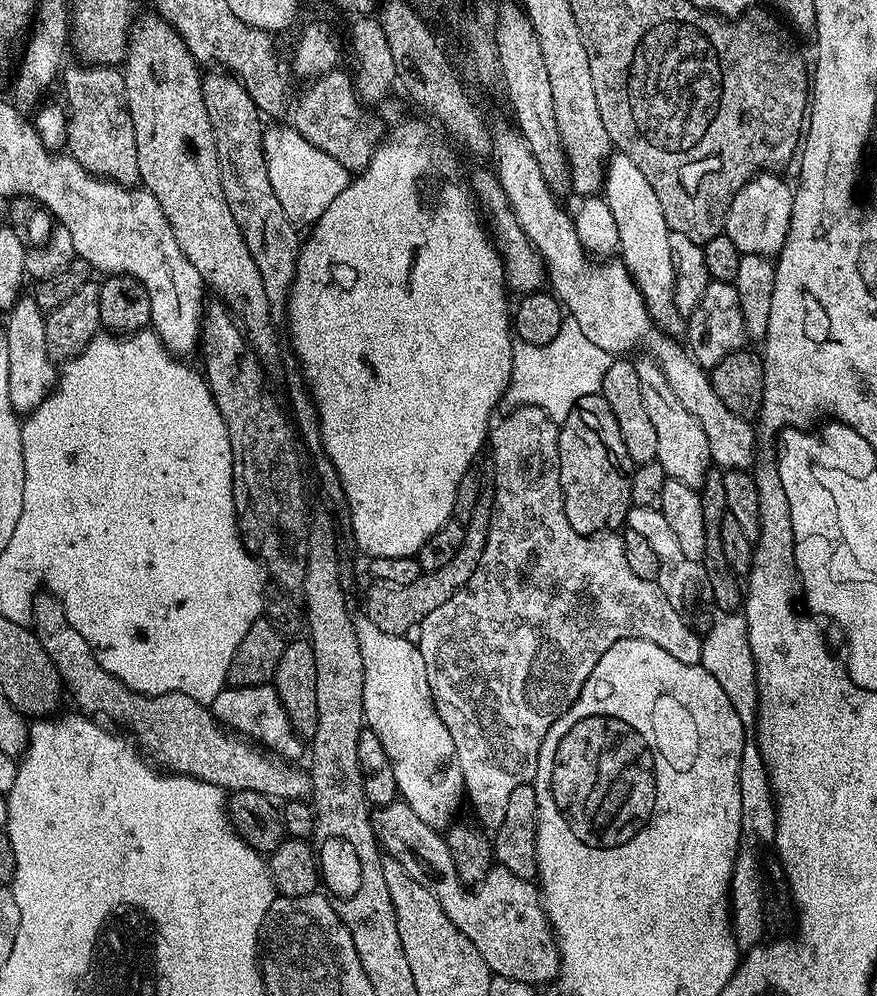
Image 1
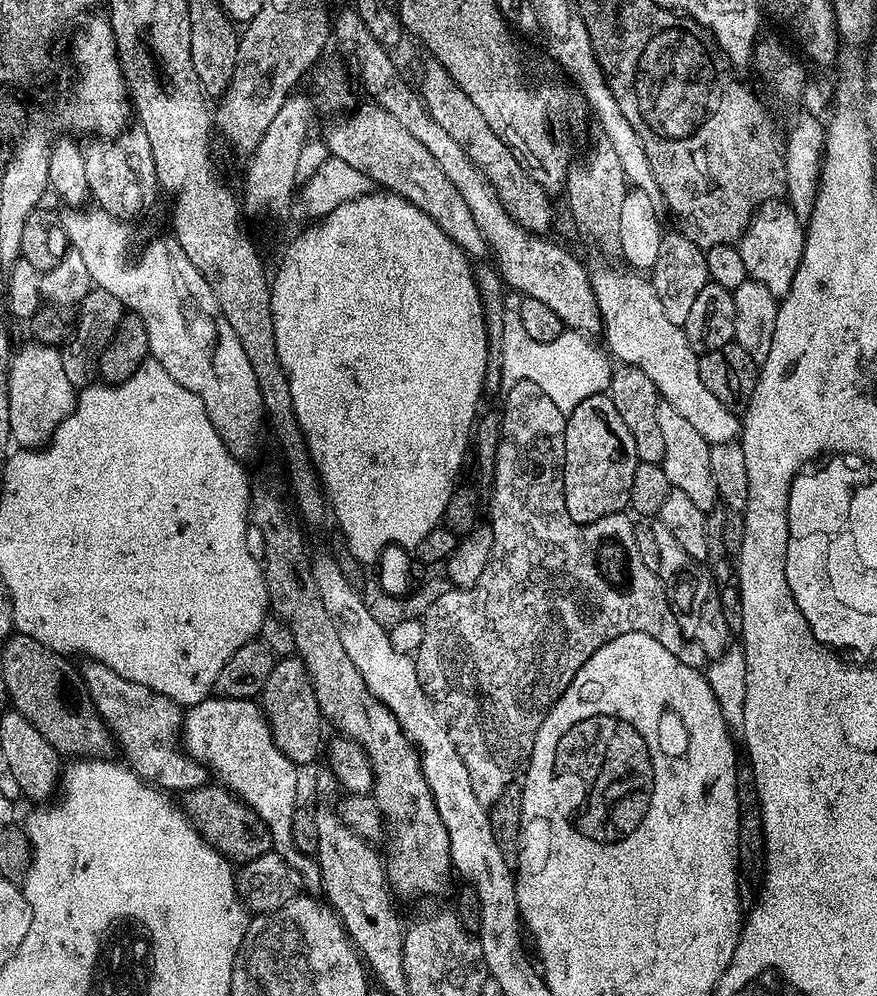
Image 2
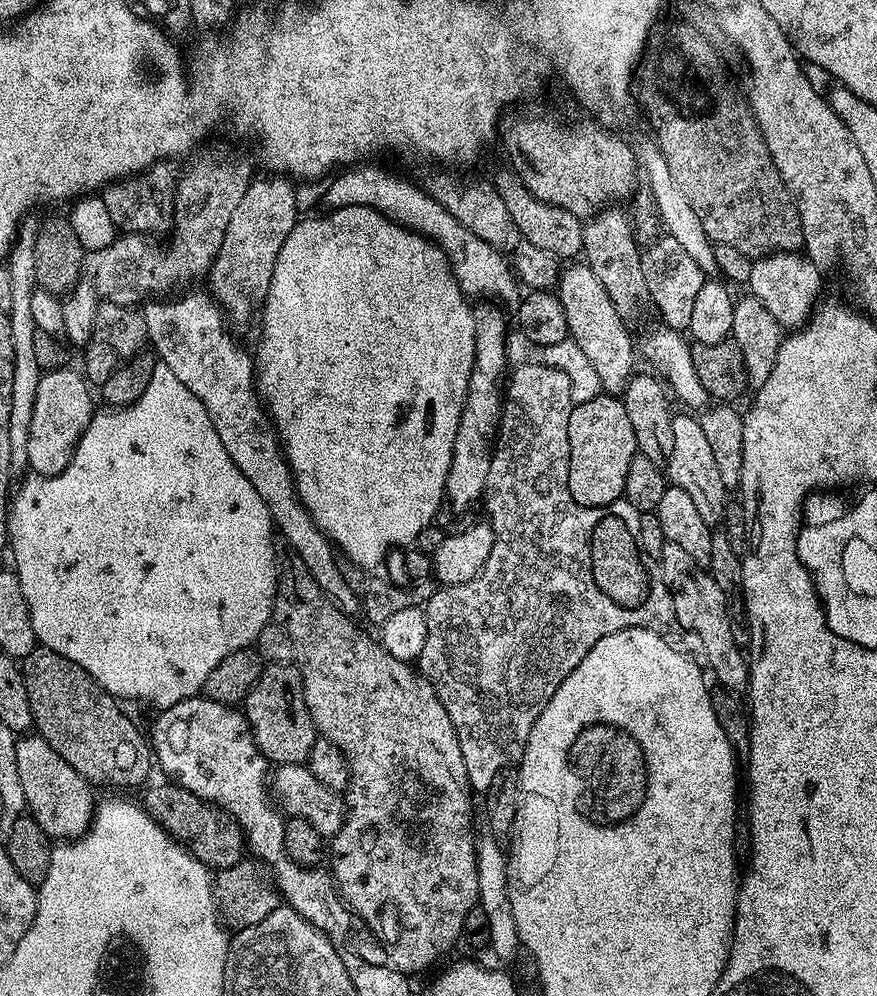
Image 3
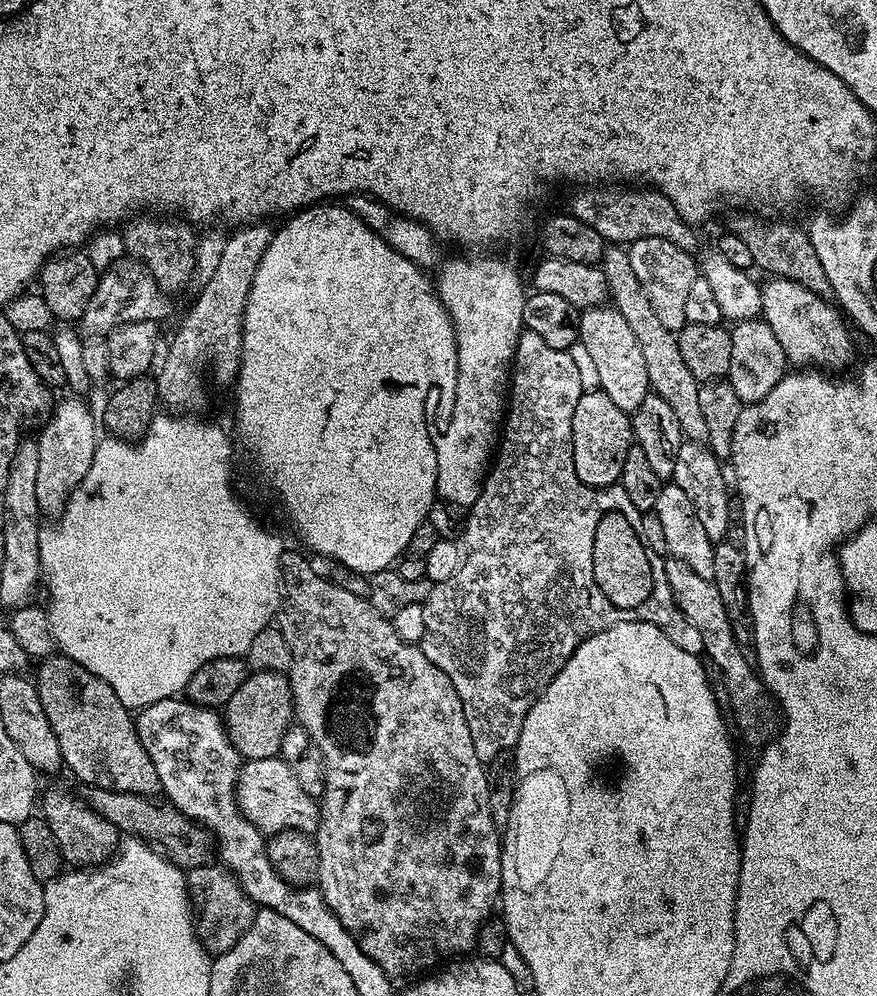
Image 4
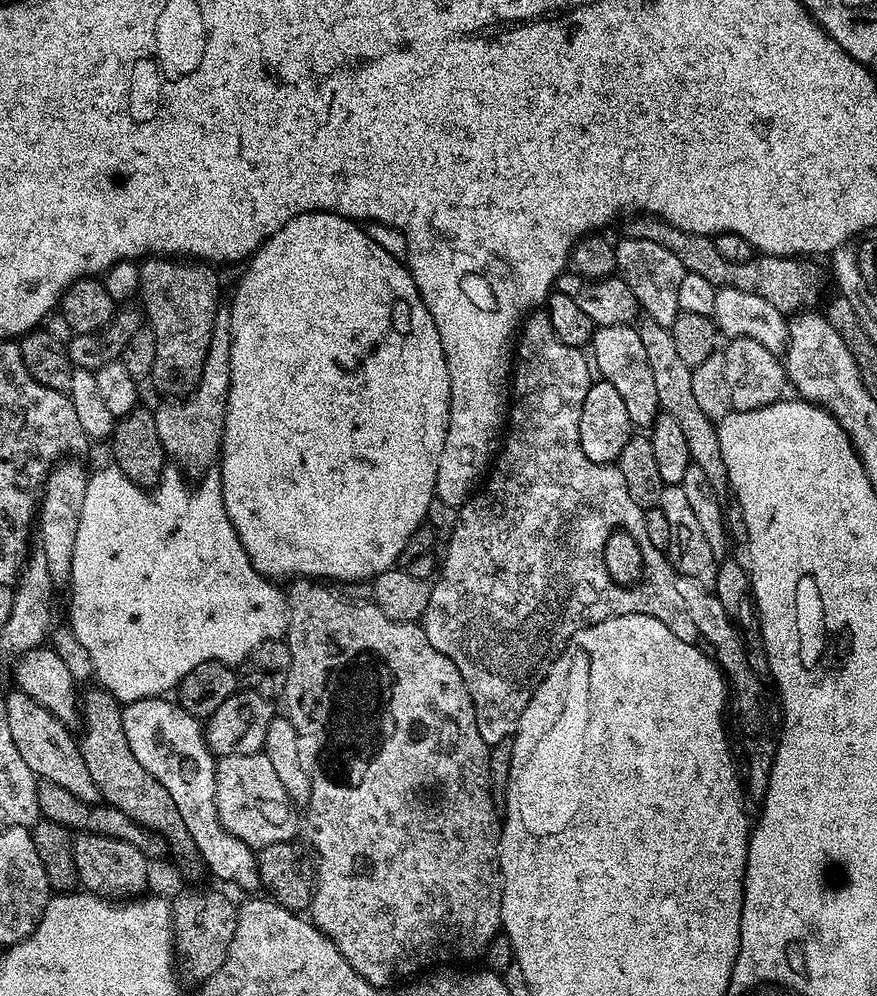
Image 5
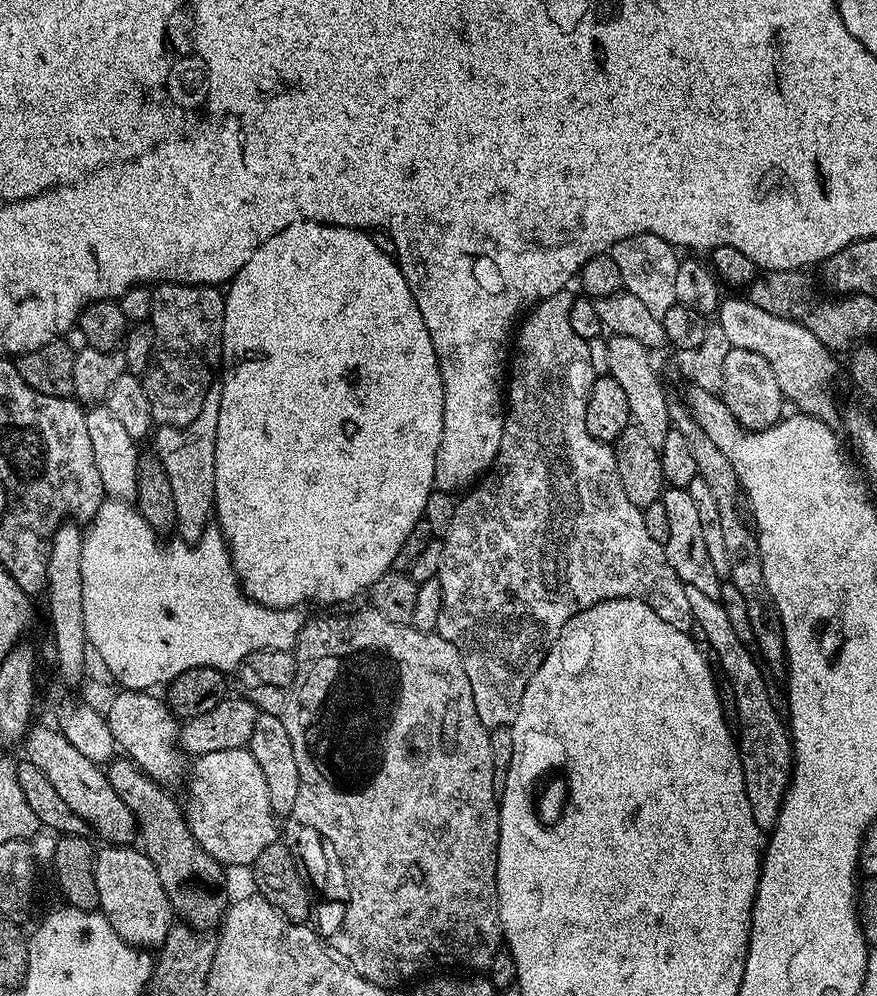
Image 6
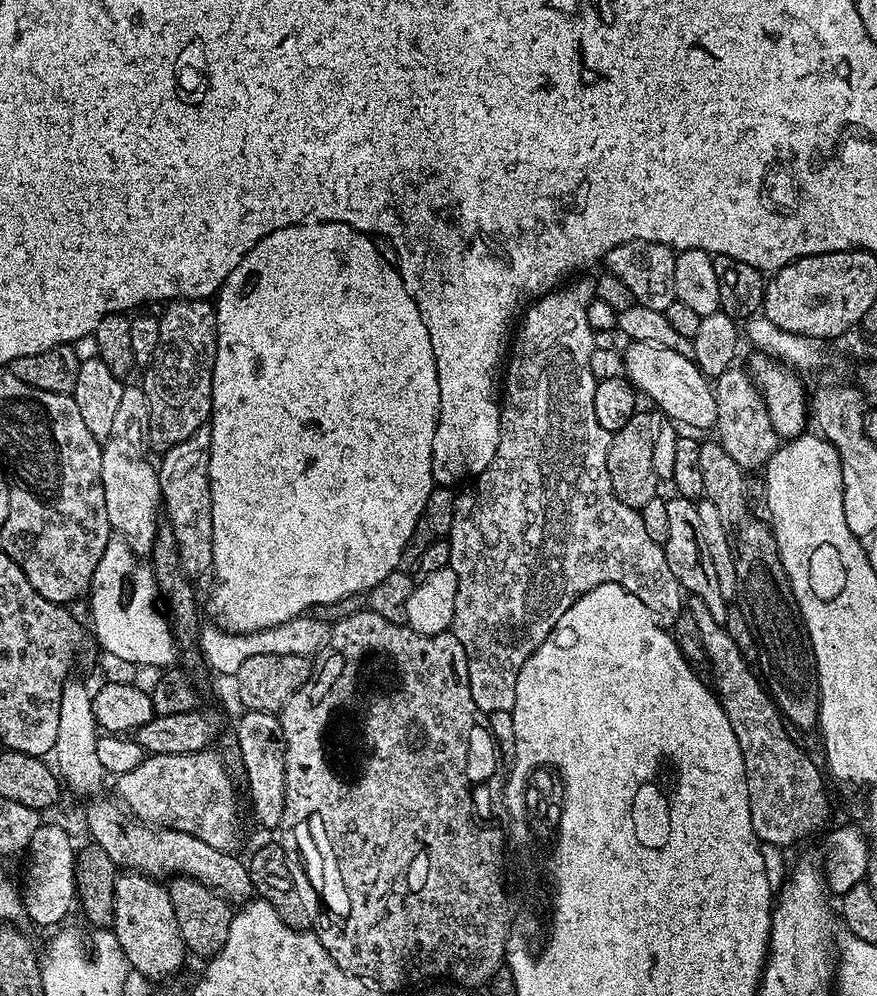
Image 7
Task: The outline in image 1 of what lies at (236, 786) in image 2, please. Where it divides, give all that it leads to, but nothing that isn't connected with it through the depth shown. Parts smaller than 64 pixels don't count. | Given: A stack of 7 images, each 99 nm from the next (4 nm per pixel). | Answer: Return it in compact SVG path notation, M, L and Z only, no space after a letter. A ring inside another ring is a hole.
M271 683L245 688L226 686L210 702L212 715L225 728L257 743L261 748L274 753L282 760L299 761L299 756L306 752L305 741L294 730L275 687Z

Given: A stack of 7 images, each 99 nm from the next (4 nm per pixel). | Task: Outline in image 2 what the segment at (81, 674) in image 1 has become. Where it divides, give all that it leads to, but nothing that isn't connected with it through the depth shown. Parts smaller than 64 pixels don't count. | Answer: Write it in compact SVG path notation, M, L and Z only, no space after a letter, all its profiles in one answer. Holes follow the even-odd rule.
M85 659L83 663L83 691L92 699L97 716L112 733L118 748L120 744L127 767L141 780L168 794L183 794L209 783L208 769L181 747L184 712L177 701L122 674L114 674L110 666L99 664L97 660Z

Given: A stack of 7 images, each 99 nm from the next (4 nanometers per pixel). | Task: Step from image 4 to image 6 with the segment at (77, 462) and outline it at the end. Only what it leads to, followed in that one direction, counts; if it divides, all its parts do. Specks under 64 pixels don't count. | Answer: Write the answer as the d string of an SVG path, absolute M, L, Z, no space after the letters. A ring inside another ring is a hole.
M65 522L57 528L52 535L52 543L48 545L48 583L46 597L48 596L48 620L52 623L52 644L56 647L56 664L60 667L60 676L70 683L83 681L83 651L88 645L88 635L84 633L84 619L82 618L82 542L84 532L74 522Z

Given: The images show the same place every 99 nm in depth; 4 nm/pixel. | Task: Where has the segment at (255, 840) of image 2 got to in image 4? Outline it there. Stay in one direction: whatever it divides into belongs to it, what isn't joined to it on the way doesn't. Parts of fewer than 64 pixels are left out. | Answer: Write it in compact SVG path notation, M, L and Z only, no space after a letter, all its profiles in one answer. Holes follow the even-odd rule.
M91 786L81 787L78 795L95 812L102 814L102 818L109 820L125 837L149 844L155 852L171 860L179 868L200 868L213 859L214 841L211 832L163 799Z

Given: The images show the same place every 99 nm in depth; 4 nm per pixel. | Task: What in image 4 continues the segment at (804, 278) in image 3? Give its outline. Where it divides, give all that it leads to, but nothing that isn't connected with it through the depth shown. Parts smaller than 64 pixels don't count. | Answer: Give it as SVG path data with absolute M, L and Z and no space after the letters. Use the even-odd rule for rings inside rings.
M783 278L769 281L760 289L762 319L768 323L770 330L774 330L785 361L789 365L796 364L792 366L815 366L820 370L832 370L828 368L846 363L852 356L852 336L840 310L825 297L814 294L814 290L806 290L806 286L798 282Z

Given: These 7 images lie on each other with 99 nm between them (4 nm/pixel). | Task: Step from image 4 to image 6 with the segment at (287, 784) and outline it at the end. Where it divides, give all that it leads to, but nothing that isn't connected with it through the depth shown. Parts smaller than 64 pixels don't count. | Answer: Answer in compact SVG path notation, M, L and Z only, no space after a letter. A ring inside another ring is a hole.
M247 747L235 748L234 750L217 750L215 754L202 754L195 757L193 764L196 764L192 768L192 800L196 803L196 820L194 816L194 823L192 824L194 838L202 846L202 850L206 850L206 854L210 854L219 864L225 866L231 866L231 864L250 866L258 858L258 854L262 854L262 850L266 850L266 846L277 843L278 840L278 817L275 810L270 806L270 794L266 791L266 777L262 774L254 754L250 754Z

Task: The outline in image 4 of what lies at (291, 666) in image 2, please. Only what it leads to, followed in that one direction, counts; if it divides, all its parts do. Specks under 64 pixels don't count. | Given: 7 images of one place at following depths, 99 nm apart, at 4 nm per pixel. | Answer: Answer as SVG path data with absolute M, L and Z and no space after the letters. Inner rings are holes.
M252 672L222 710L228 741L244 760L279 756L282 740L294 724L292 687L282 672Z

